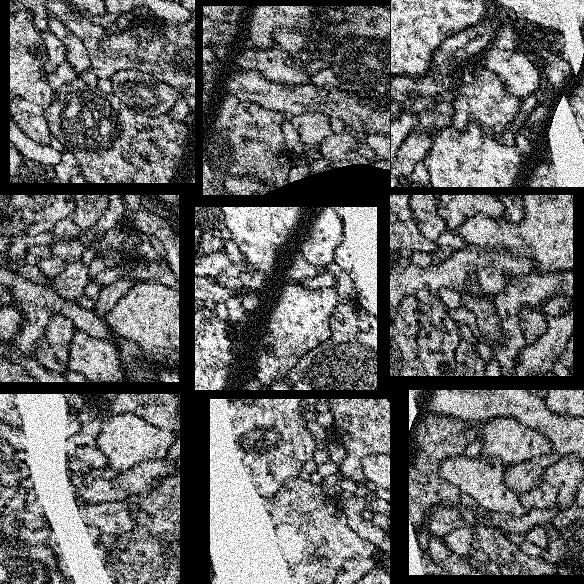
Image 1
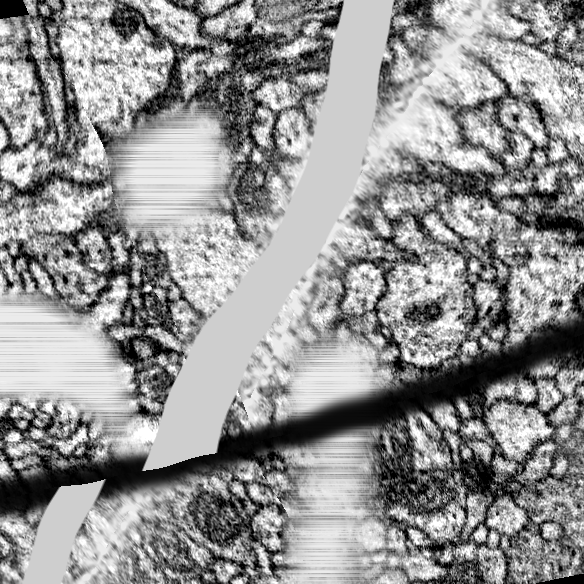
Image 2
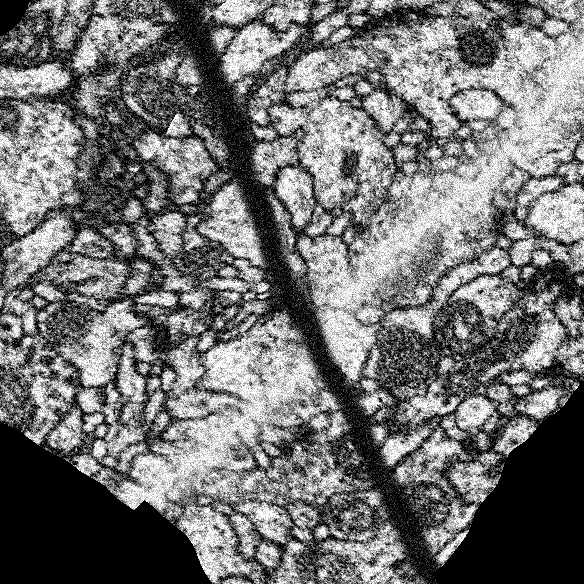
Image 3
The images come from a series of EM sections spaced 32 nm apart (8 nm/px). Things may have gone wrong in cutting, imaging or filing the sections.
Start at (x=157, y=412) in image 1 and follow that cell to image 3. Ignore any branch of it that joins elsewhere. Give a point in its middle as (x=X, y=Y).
(x=535, y=187)

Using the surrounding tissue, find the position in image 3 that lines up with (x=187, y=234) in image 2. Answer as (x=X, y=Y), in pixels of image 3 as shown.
(x=226, y=215)

